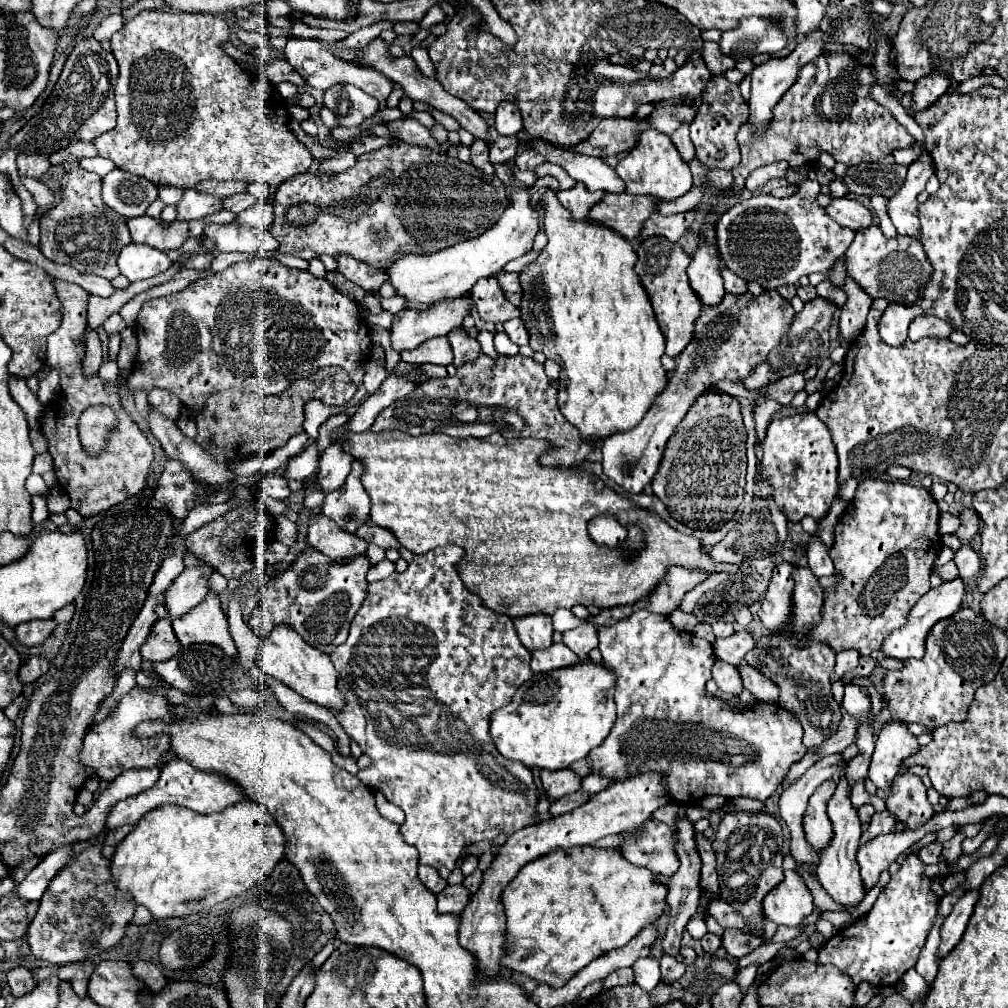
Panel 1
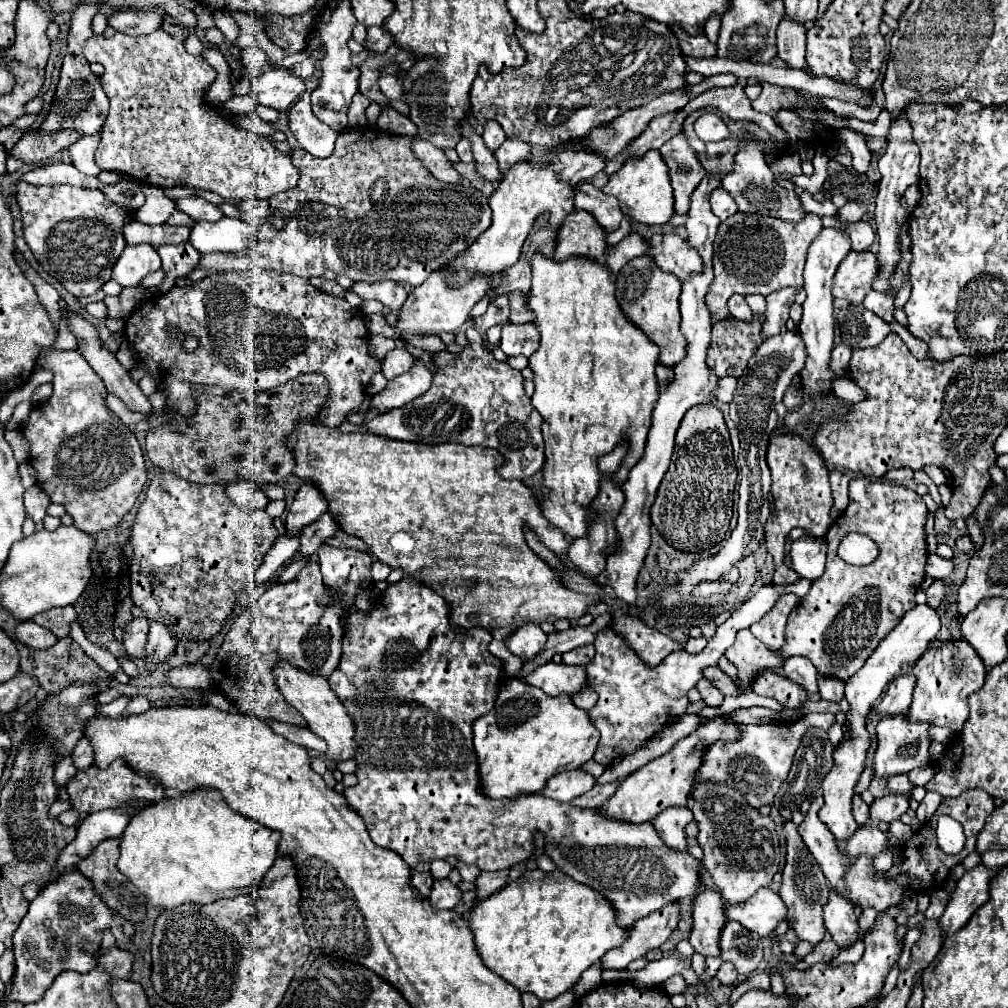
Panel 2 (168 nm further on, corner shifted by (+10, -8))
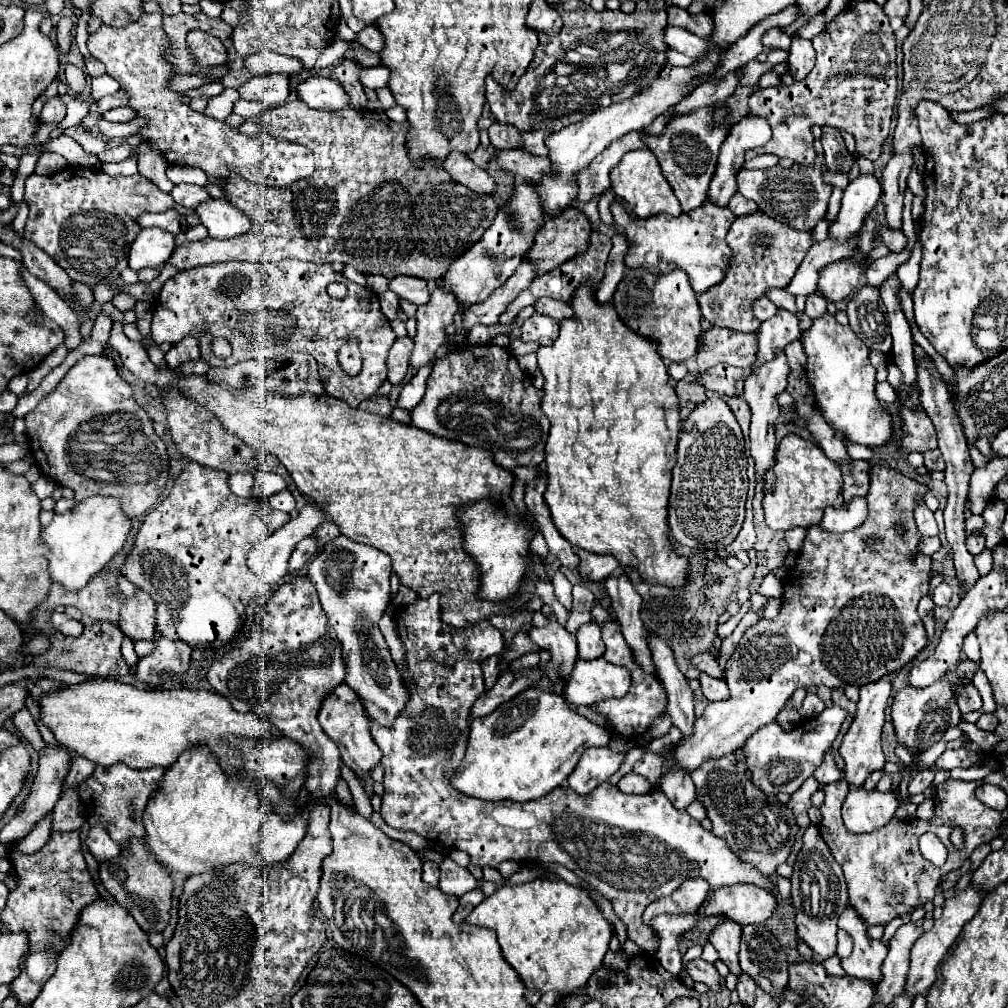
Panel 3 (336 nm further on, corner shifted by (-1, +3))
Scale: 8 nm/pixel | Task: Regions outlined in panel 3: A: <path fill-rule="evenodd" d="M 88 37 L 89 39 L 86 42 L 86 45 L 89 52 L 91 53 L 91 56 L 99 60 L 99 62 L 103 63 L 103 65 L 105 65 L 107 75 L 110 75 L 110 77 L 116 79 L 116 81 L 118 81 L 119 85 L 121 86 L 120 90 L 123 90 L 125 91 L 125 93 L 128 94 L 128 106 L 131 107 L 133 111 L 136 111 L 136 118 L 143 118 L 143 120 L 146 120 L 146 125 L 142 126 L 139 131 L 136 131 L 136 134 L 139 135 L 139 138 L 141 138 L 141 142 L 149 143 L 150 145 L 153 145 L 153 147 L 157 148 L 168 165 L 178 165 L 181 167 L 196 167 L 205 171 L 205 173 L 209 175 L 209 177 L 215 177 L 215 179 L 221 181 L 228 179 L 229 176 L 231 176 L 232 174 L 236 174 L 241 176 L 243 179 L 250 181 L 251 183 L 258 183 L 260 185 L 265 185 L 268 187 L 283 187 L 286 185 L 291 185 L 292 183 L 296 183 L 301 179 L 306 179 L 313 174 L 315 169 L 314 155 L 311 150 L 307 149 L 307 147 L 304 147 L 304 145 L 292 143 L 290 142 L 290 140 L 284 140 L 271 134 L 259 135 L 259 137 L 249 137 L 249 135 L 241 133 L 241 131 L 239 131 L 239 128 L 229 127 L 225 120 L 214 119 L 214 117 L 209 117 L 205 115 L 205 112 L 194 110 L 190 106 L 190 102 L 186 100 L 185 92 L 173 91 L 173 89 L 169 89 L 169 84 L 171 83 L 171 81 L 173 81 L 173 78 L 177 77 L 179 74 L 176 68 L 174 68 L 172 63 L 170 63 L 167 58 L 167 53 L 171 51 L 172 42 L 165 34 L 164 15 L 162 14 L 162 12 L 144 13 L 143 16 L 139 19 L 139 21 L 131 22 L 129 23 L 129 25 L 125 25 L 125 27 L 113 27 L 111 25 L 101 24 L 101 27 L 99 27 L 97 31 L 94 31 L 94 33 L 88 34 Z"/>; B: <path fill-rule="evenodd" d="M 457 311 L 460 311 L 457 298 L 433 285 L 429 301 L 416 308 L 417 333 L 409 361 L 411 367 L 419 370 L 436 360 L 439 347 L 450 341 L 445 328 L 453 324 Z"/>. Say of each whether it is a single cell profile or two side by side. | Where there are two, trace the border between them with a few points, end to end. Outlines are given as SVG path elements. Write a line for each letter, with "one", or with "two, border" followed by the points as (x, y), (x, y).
A: one
B: one

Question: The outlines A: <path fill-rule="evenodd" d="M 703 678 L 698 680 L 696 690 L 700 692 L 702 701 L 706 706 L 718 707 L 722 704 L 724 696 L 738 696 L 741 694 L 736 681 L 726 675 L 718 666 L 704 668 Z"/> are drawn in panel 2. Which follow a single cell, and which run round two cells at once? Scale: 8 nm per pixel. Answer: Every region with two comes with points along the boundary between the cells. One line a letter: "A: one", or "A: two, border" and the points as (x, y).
A: two, border (703, 677), (714, 686), (723, 696)

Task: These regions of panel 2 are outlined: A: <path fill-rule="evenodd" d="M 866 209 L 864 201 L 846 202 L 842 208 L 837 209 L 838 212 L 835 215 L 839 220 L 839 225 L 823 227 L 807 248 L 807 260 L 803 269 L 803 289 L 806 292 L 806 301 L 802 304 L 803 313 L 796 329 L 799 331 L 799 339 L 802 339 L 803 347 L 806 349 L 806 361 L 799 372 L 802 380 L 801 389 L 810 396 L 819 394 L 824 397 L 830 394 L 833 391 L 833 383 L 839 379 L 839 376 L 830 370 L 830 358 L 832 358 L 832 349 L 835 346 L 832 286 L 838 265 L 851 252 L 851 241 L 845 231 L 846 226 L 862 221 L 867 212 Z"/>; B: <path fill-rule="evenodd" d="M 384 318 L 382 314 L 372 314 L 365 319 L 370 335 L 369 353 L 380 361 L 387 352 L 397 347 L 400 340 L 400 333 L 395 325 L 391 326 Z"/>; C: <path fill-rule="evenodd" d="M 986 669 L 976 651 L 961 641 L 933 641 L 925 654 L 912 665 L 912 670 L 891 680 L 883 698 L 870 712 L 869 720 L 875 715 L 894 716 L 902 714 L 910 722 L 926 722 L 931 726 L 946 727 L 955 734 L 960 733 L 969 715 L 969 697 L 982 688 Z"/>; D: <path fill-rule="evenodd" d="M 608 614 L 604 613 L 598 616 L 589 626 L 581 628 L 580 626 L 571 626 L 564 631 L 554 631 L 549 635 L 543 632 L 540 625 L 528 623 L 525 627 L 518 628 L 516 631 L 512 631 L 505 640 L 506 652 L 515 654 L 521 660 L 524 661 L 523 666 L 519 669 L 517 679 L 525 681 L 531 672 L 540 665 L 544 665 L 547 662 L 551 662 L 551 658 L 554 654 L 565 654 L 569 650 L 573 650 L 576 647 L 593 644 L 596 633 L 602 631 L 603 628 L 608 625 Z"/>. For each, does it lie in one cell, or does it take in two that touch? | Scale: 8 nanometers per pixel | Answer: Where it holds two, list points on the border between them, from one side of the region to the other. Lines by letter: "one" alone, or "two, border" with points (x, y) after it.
A: one
B: two, border (370, 336), (372, 334), (383, 334), (398, 340)
C: two, border (912, 670), (916, 681), (911, 703), (906, 714)
D: two, border (548, 635), (541, 649), (524, 662)

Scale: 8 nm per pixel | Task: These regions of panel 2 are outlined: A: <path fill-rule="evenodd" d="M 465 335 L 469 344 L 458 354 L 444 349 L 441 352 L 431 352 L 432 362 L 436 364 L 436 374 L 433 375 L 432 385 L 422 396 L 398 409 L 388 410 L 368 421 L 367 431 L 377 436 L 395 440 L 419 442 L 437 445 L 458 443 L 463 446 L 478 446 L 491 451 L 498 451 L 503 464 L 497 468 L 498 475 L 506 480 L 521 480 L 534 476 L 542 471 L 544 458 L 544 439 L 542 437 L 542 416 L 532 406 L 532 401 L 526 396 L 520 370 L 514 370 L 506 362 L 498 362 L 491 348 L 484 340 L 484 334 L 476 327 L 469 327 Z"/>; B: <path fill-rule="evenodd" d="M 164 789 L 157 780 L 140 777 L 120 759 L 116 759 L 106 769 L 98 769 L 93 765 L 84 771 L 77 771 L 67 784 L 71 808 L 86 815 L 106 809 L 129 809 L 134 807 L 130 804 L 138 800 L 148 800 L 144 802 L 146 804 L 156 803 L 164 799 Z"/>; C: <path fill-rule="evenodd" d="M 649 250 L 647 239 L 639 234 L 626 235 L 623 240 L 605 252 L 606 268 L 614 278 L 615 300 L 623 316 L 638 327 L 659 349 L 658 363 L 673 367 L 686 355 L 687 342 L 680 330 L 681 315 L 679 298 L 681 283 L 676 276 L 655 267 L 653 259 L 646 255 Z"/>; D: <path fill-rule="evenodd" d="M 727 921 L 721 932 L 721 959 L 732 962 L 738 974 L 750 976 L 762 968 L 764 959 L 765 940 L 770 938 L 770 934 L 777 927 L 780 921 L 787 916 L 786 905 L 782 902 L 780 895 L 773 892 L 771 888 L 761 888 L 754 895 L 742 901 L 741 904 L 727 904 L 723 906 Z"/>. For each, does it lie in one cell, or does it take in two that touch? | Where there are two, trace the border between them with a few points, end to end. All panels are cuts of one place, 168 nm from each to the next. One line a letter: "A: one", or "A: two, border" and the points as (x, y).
A: one
B: one
C: two, border (645, 255), (637, 255), (630, 259), (613, 276)
D: two, border (727, 921), (738, 921), (744, 927), (764, 938)

